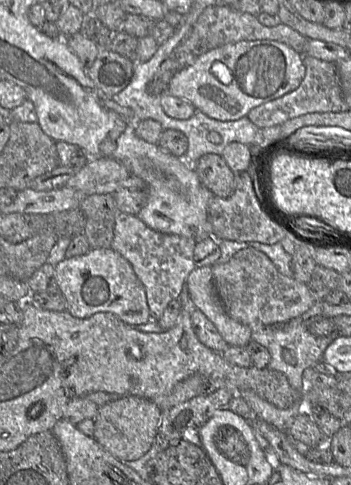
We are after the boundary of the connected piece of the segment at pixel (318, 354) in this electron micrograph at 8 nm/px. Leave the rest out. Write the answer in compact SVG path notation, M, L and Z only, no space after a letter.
M298 318L292 319L284 325L257 324L251 327L251 341L257 342L268 349L271 360L268 367L286 376L290 385L298 391L305 392L306 384L303 372L308 367L314 367L322 361L326 348L335 340L326 336L315 336L303 326Z

